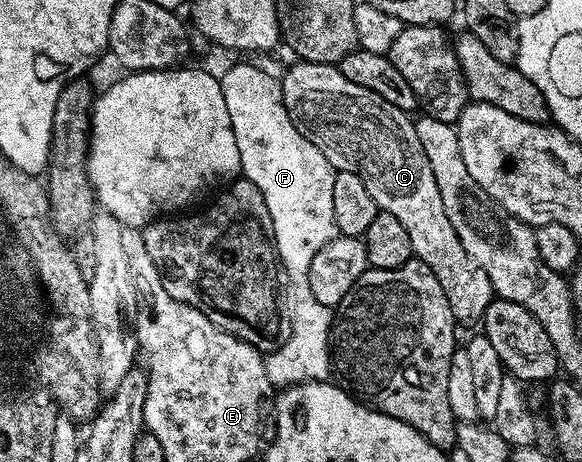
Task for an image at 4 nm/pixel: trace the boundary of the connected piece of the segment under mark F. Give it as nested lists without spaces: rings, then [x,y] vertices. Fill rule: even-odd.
[[[236,63],[225,75],[219,76],[222,85],[222,97],[226,97],[226,110],[230,113],[230,125],[234,125],[234,141],[238,141],[240,169],[243,178],[248,179],[258,189],[262,189],[262,197],[266,197],[266,209],[272,222],[272,238],[276,244],[276,254],[283,274],[292,282],[292,291],[296,294],[296,304],[291,304],[292,328],[286,345],[276,351],[264,355],[266,377],[273,388],[292,387],[295,383],[319,383],[329,378],[333,370],[330,354],[330,336],[332,333],[333,308],[322,305],[314,297],[308,284],[310,261],[314,253],[322,249],[330,240],[337,238],[338,232],[334,221],[334,177],[336,171],[322,157],[318,148],[304,136],[290,121],[290,113],[286,113],[286,105],[282,101],[280,79],[270,72],[255,67],[252,63]]]

